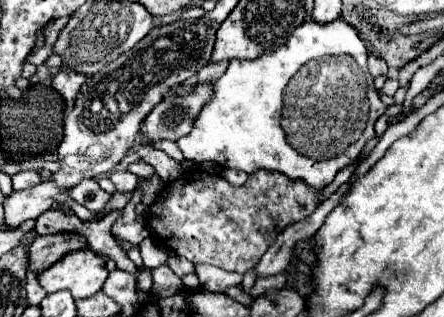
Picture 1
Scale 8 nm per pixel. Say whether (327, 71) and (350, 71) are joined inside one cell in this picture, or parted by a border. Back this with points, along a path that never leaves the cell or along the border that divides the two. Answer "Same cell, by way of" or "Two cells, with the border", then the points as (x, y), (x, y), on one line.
Same cell, by way of (339, 70)

